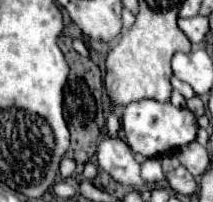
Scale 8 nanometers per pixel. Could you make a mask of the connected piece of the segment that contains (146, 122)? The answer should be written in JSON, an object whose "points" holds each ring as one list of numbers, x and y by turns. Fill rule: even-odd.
{"points":[[143,98,139,102,131,102,123,108,121,126,125,130,125,140,133,152,143,154,145,158,157,158,169,154,197,136,197,118,189,108,175,108,171,102,157,102]]}

